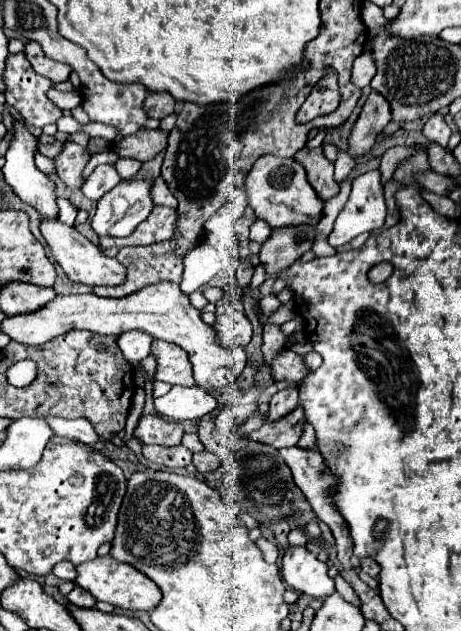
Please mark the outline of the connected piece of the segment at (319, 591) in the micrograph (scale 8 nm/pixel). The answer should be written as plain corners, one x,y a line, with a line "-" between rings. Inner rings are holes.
288,548
282,556
282,576
286,584
312,598
324,600
334,592
334,580
326,572
328,564
320,562
306,548

